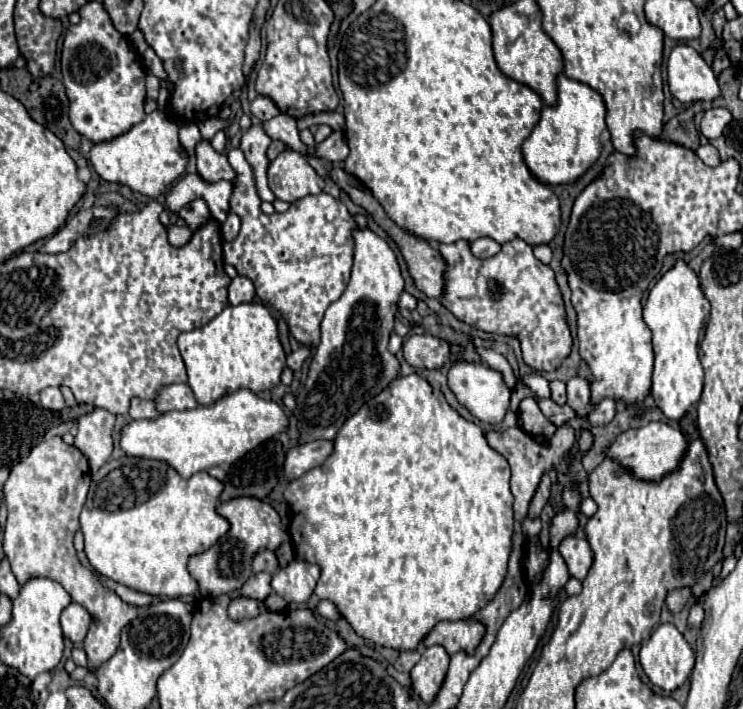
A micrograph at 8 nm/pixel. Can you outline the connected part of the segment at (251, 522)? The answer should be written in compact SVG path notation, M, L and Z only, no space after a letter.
M238 497L220 503L218 513L230 521L230 531L222 539L218 539L214 547L200 555L194 555L188 561L188 571L198 581L202 597L238 591L252 575L252 557L256 555L256 551L260 549L276 551L284 541L290 539L278 511L270 503L264 503L256 497Z

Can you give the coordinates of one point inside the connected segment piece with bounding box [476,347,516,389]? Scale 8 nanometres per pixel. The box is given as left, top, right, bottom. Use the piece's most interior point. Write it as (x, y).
(490, 357)

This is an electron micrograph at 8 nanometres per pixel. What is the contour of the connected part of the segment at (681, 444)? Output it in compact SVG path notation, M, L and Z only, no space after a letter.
M648 423L646 427L630 429L618 435L606 455L622 463L624 467L630 467L640 479L660 479L662 475L666 475L666 471L674 471L674 467L678 467L682 451L686 451L686 437L682 435L682 431L678 431L676 425Z

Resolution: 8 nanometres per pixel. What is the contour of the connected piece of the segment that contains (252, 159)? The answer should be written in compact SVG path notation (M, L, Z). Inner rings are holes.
M256 123L254 127L250 127L248 131L244 131L242 135L242 143L240 149L244 151L248 163L254 169L254 177L256 177L256 189L262 201L274 203L276 197L270 191L268 183L266 183L266 167L268 167L268 159L266 159L266 149L272 143L272 139L268 137L268 133L264 131L262 123Z

